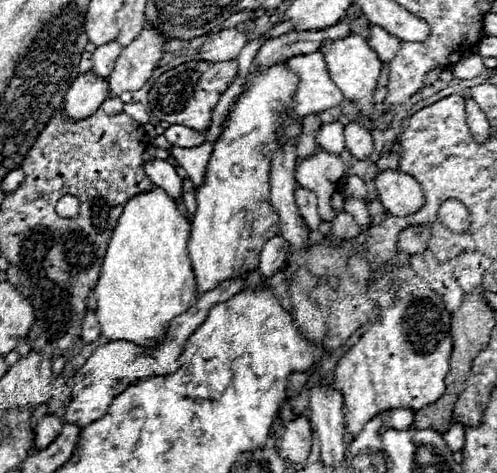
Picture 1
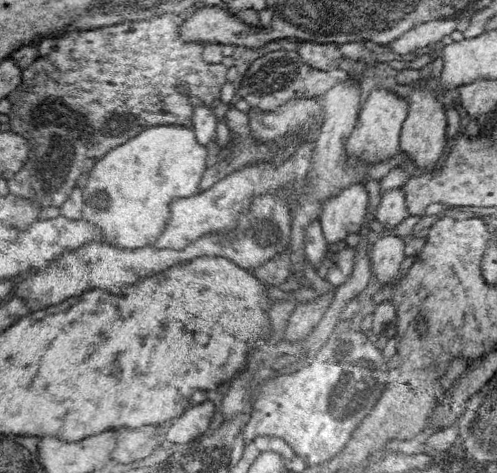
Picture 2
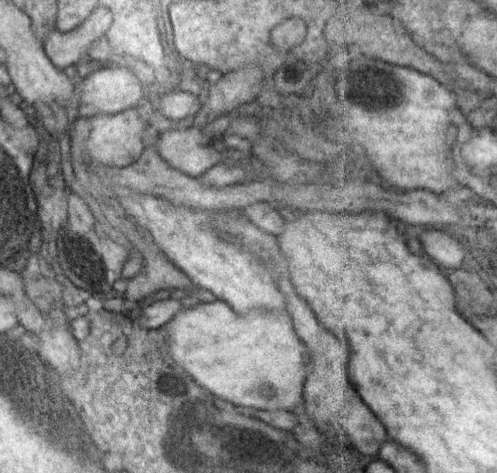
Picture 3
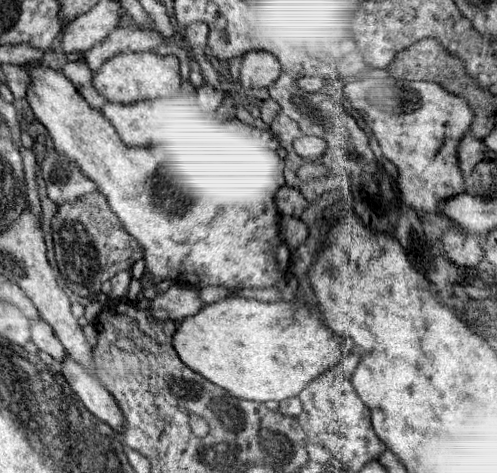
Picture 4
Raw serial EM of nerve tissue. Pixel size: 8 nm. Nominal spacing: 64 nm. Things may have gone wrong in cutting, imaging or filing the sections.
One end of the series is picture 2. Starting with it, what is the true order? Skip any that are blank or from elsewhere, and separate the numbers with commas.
2, 3, 1, 4

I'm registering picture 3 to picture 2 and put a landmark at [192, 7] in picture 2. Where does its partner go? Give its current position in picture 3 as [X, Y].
[36, 358]

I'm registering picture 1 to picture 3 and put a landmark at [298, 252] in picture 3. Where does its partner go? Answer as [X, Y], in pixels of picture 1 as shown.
[247, 297]

